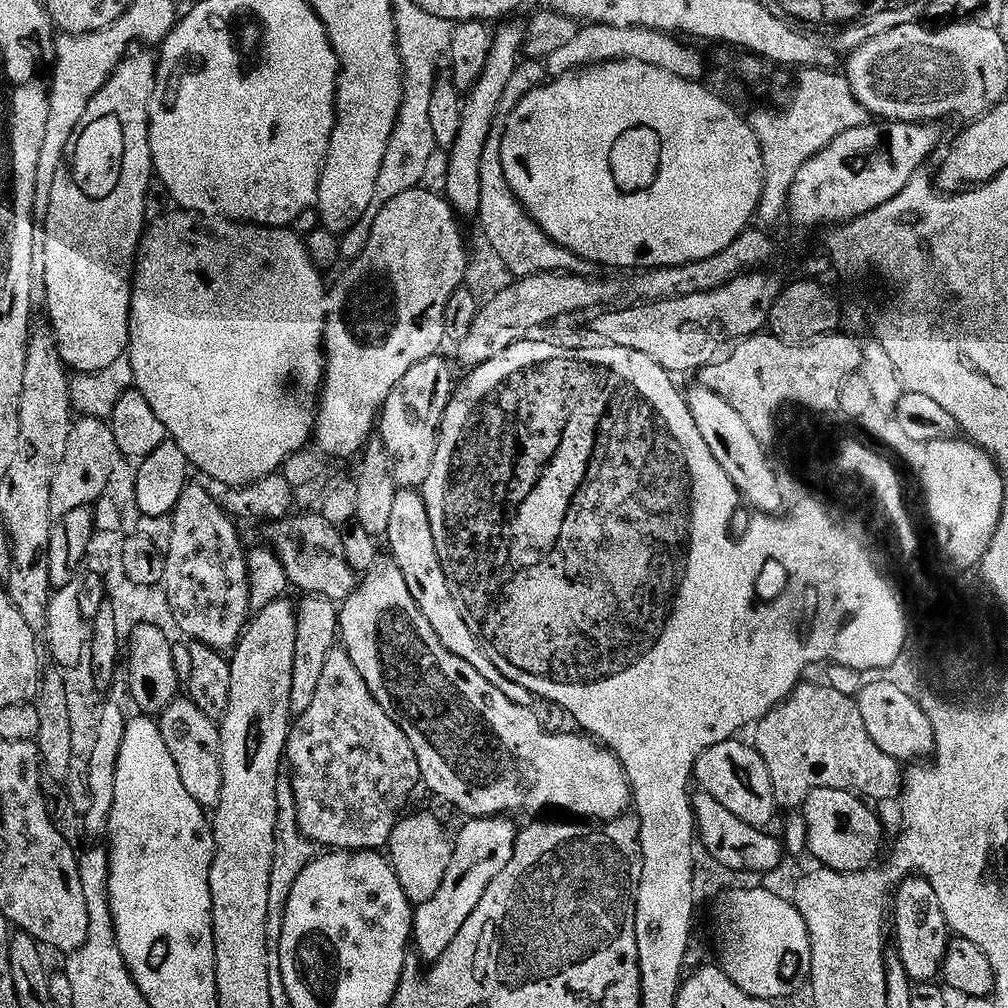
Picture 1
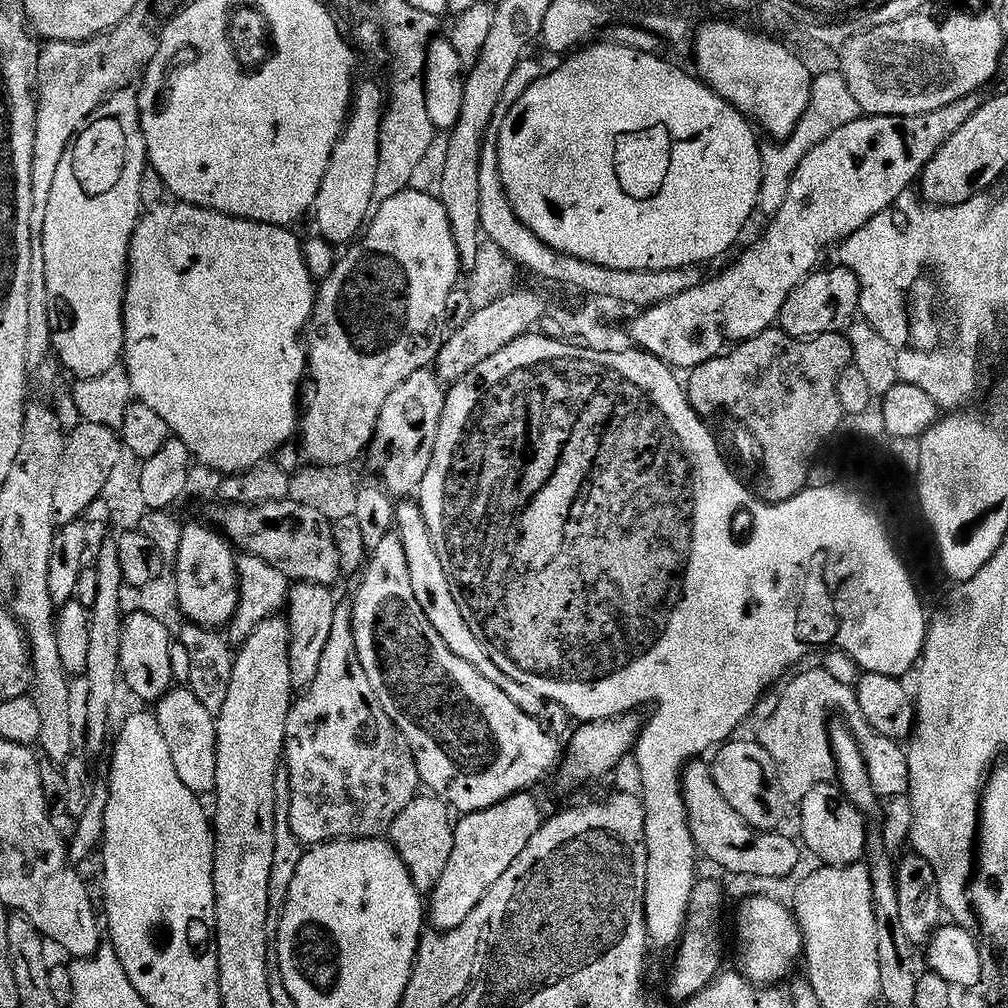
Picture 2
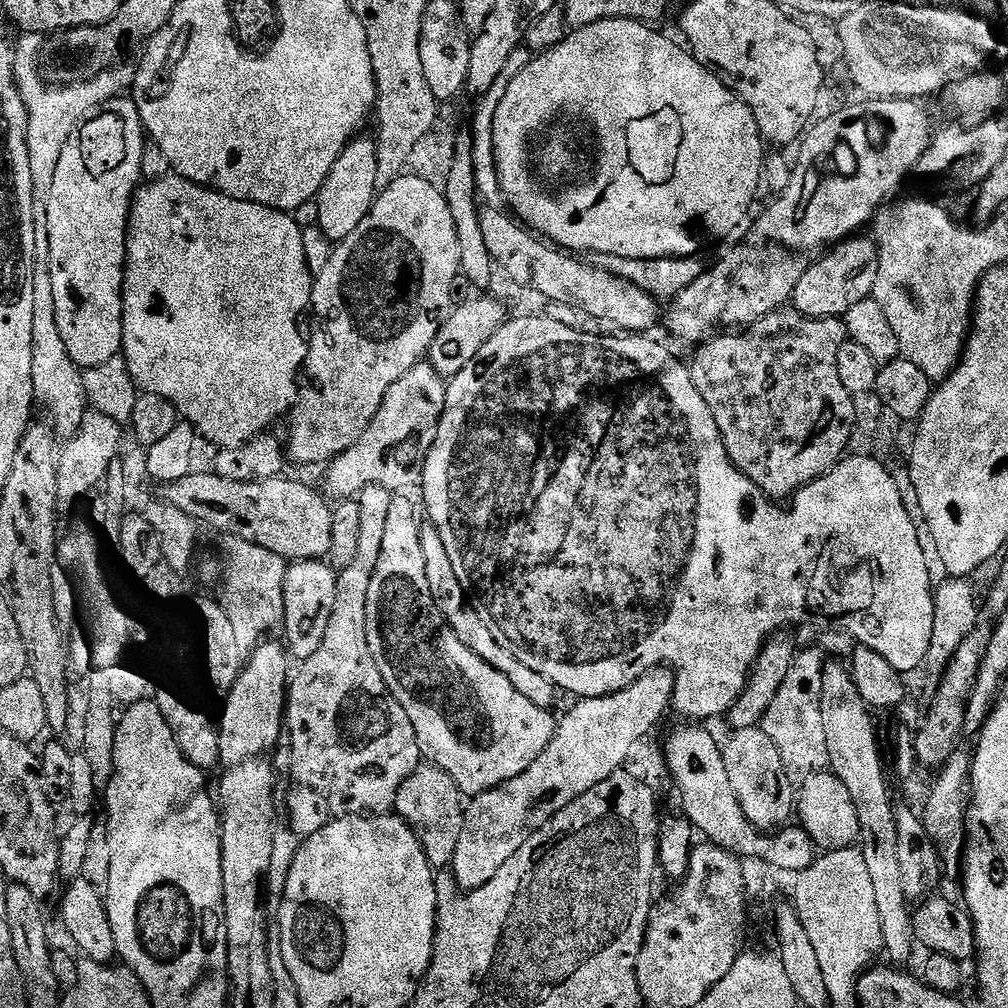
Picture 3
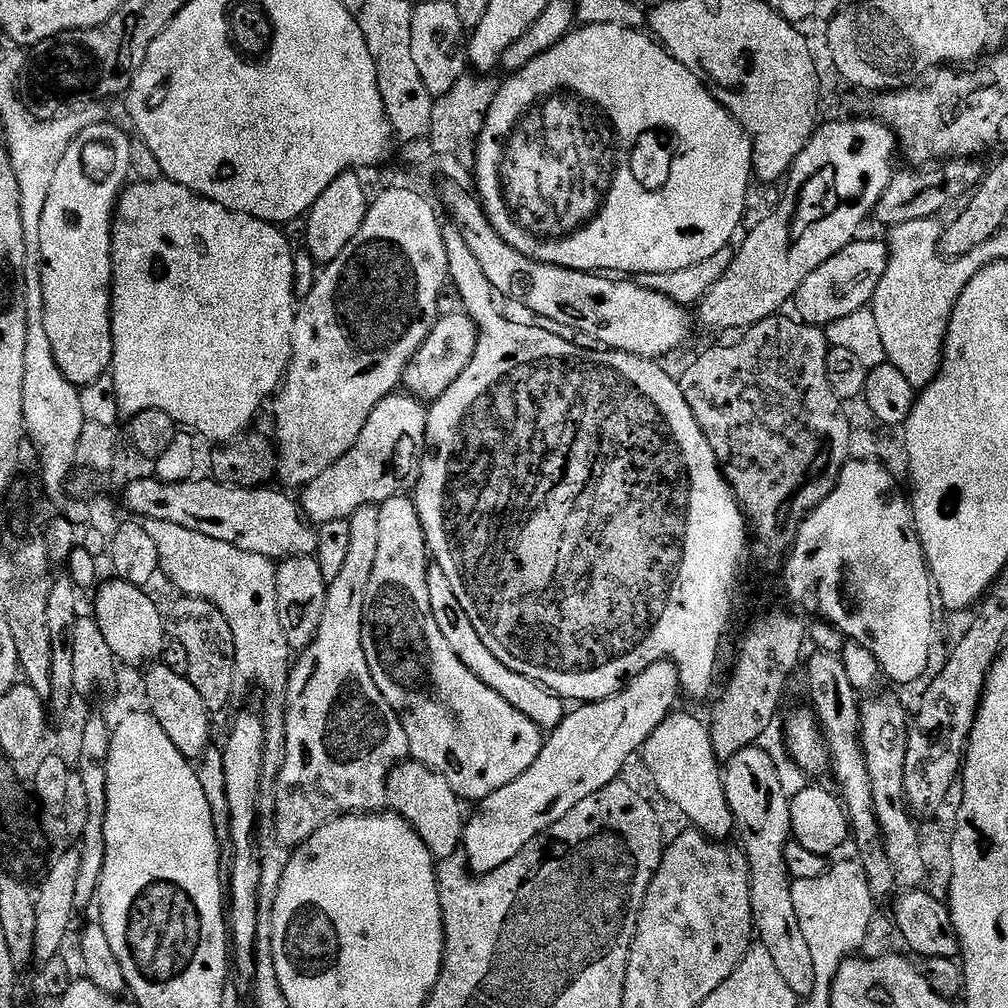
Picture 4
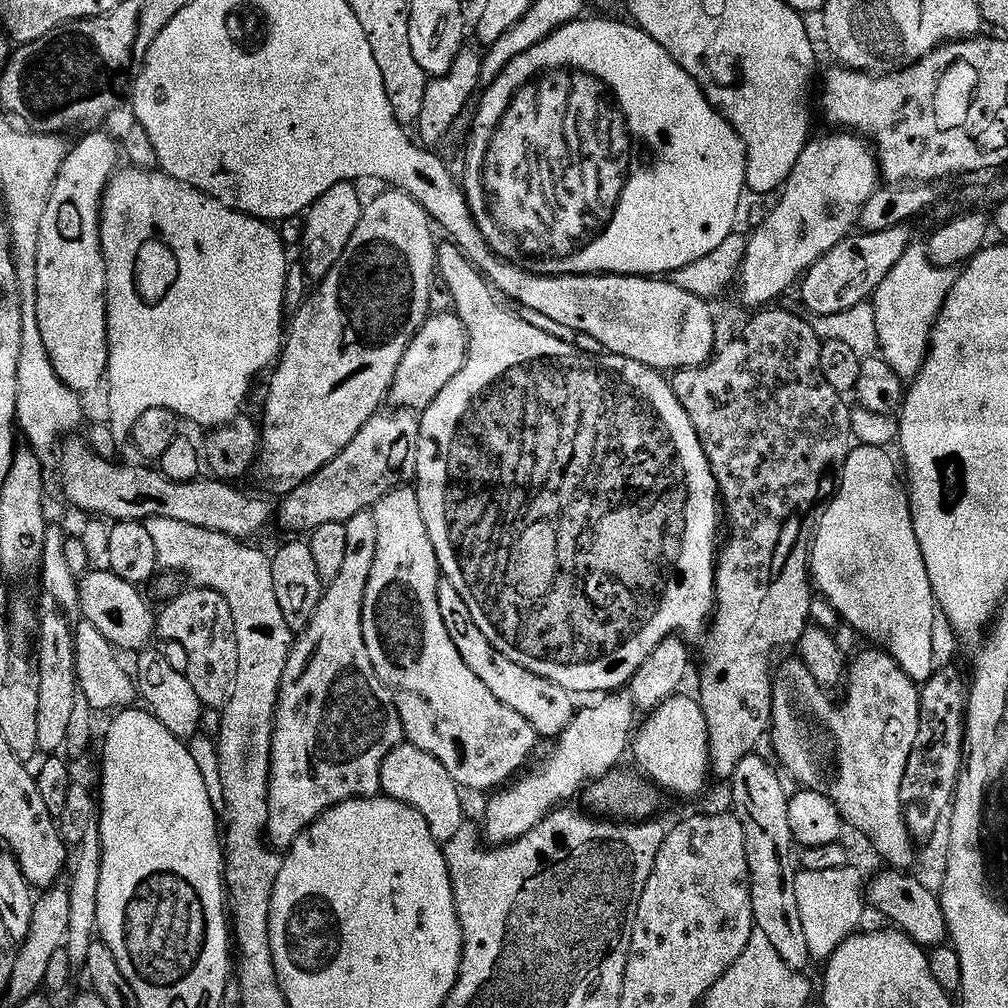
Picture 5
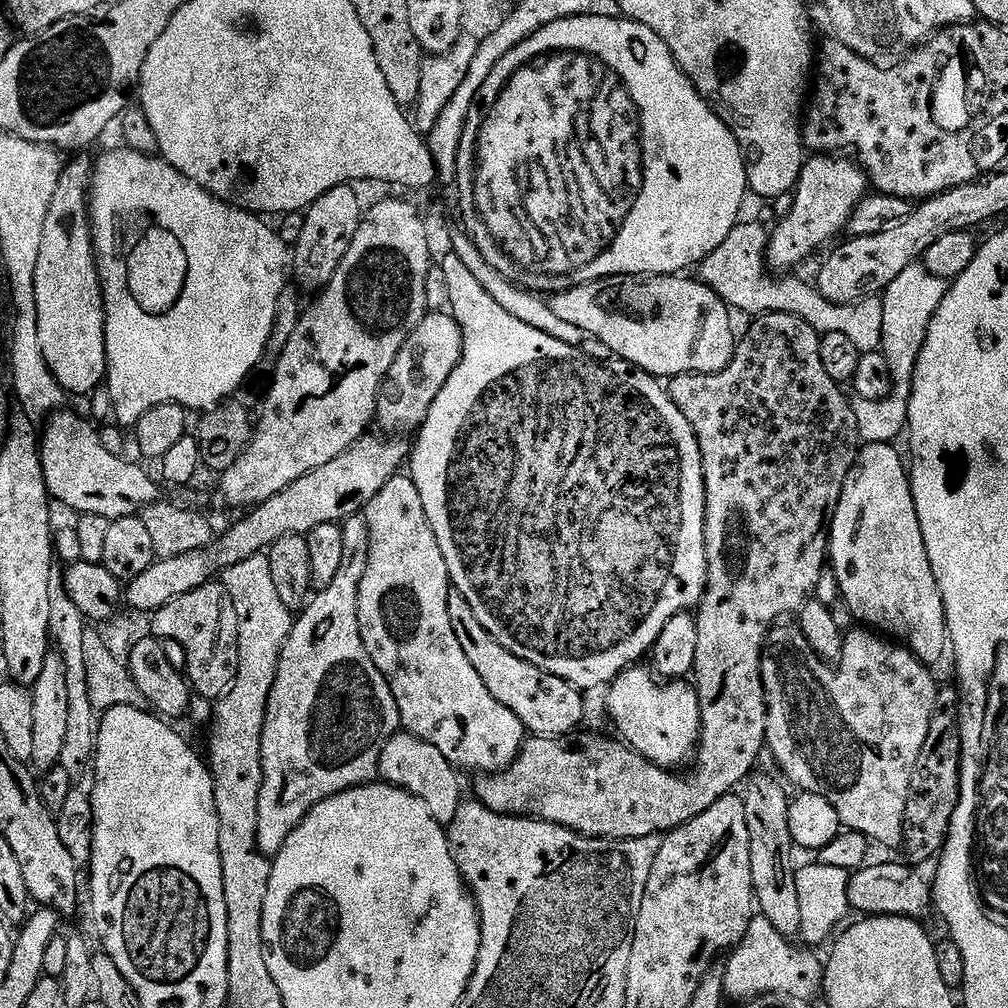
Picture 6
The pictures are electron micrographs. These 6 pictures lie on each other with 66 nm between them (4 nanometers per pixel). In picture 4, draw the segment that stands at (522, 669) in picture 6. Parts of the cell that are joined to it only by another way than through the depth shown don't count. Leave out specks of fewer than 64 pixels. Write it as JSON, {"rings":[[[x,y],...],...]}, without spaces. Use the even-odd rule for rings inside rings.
{"rings":[[[429,567],[428,589],[432,595],[434,622],[438,622],[438,630],[442,630],[442,638],[446,638],[446,642],[450,642],[450,650],[454,650],[454,654],[458,654],[460,661],[483,684],[490,686],[490,690],[494,690],[502,698],[506,698],[506,702],[510,702],[510,706],[514,706],[514,710],[526,714],[526,718],[530,718],[541,730],[551,730],[558,727],[559,724],[565,723],[564,707],[566,704],[561,697],[548,688],[542,687],[538,682],[510,670],[510,666],[498,662],[498,658],[494,658],[494,654],[490,654],[490,650],[486,650],[482,638],[478,638],[478,630],[474,630],[474,622],[470,622],[466,610],[460,605],[454,594],[454,590],[450,590],[450,578],[446,578],[446,574],[442,574],[440,568]]]}

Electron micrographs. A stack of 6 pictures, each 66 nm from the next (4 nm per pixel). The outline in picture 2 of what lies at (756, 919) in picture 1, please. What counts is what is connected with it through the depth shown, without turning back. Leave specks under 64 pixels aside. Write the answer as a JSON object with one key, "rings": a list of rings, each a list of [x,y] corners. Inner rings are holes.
{"rings":[[[752,898],[742,909],[742,918],[739,918],[740,936],[736,940],[738,968],[741,975],[761,986],[777,985],[796,964],[799,965],[803,957],[804,940],[793,911],[773,898]]]}

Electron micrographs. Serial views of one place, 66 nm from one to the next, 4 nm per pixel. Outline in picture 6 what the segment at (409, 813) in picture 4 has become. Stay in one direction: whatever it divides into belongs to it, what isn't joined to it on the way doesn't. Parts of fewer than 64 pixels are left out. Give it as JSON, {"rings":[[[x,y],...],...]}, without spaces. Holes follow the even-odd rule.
{"rings":[[[403,730],[397,732],[382,750],[378,776],[383,783],[406,790],[414,794],[414,798],[422,798],[422,802],[426,802],[426,810],[430,810],[439,824],[447,826],[454,822],[454,814],[458,814],[458,806],[462,803],[461,773],[436,747],[430,746],[430,742],[422,742],[422,738]]]}

